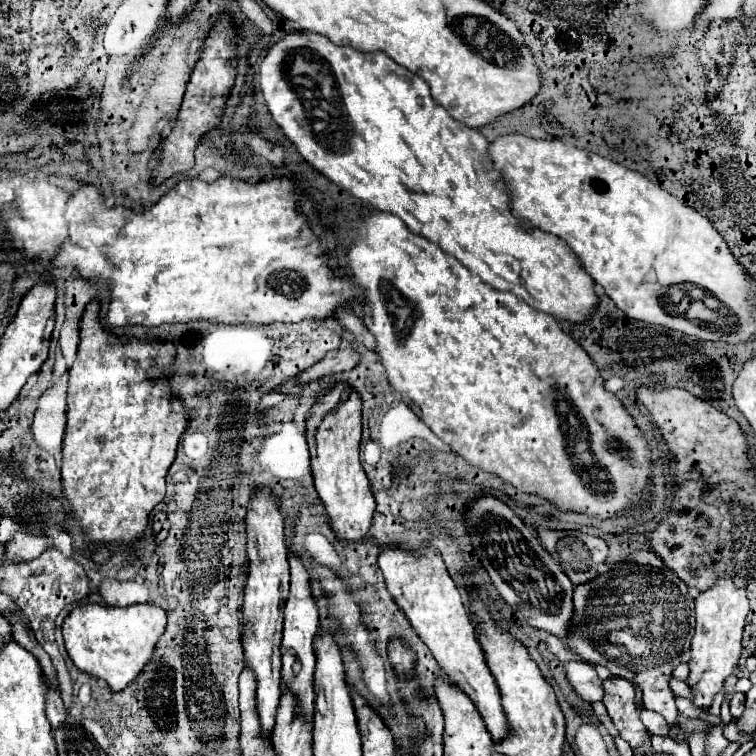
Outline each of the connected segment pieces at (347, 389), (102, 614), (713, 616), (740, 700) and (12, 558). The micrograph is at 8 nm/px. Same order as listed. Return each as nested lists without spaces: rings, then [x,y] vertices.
[[[336,382],[318,392],[314,406],[306,416],[306,440],[310,446],[316,490],[330,514],[330,524],[340,538],[362,540],[372,524],[374,496],[368,490],[368,478],[358,460],[362,436],[362,400],[356,388]]]
[[[104,604],[76,606],[62,624],[64,644],[72,662],[86,674],[102,678],[118,692],[124,690],[150,660],[158,638],[166,628],[166,612],[154,604],[112,608]]]
[[[720,578],[714,588],[706,590],[696,598],[696,634],[690,648],[690,674],[686,684],[692,688],[692,704],[710,714],[714,696],[722,690],[724,680],[734,672],[740,660],[740,640],[744,630],[744,620],[748,614],[748,598],[744,588],[736,588],[730,578]]]
[[[736,692],[730,700],[730,714],[734,720],[738,720],[742,716],[742,712],[744,712],[744,694]]]
[[[16,532],[8,542],[4,542],[4,548],[4,562],[30,562],[44,550],[54,548],[54,542],[48,536],[30,536]]]

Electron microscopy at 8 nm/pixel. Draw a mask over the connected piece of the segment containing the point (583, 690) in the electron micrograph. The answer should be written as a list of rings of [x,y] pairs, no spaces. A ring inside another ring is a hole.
[[[568,662],[566,664],[566,676],[574,690],[586,700],[586,702],[598,702],[604,698],[604,686],[598,678],[592,664],[584,662]]]

